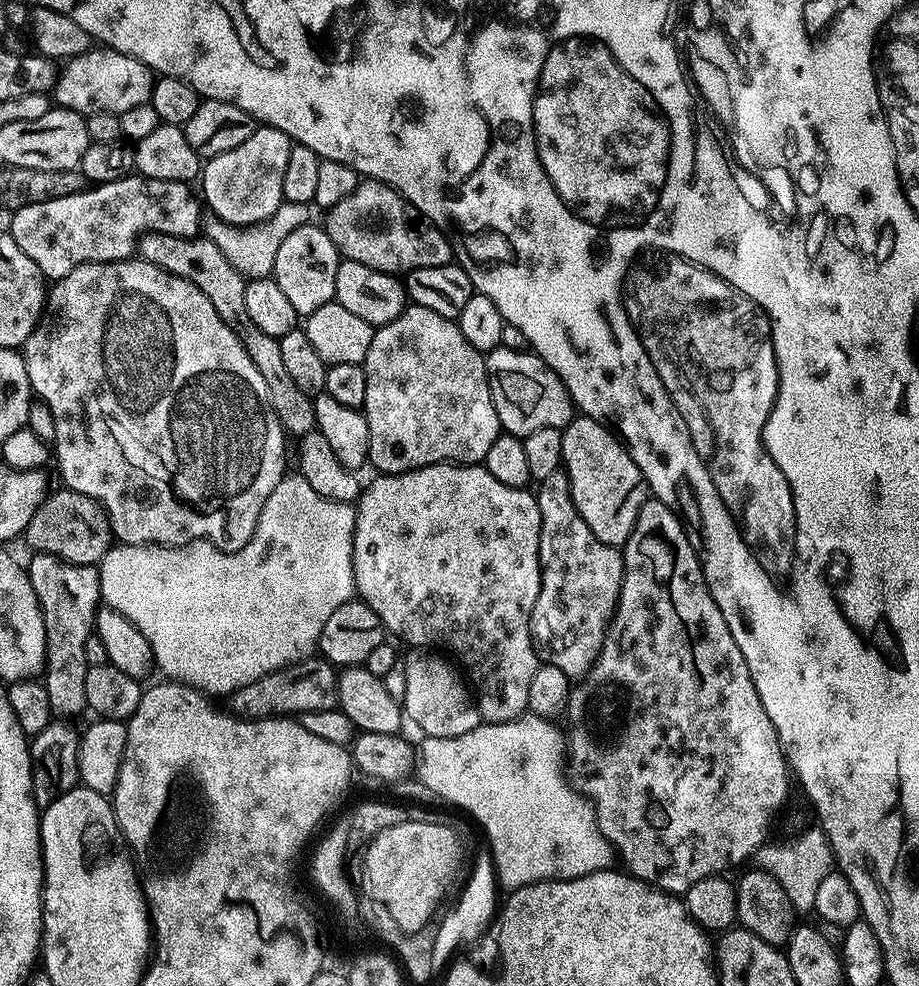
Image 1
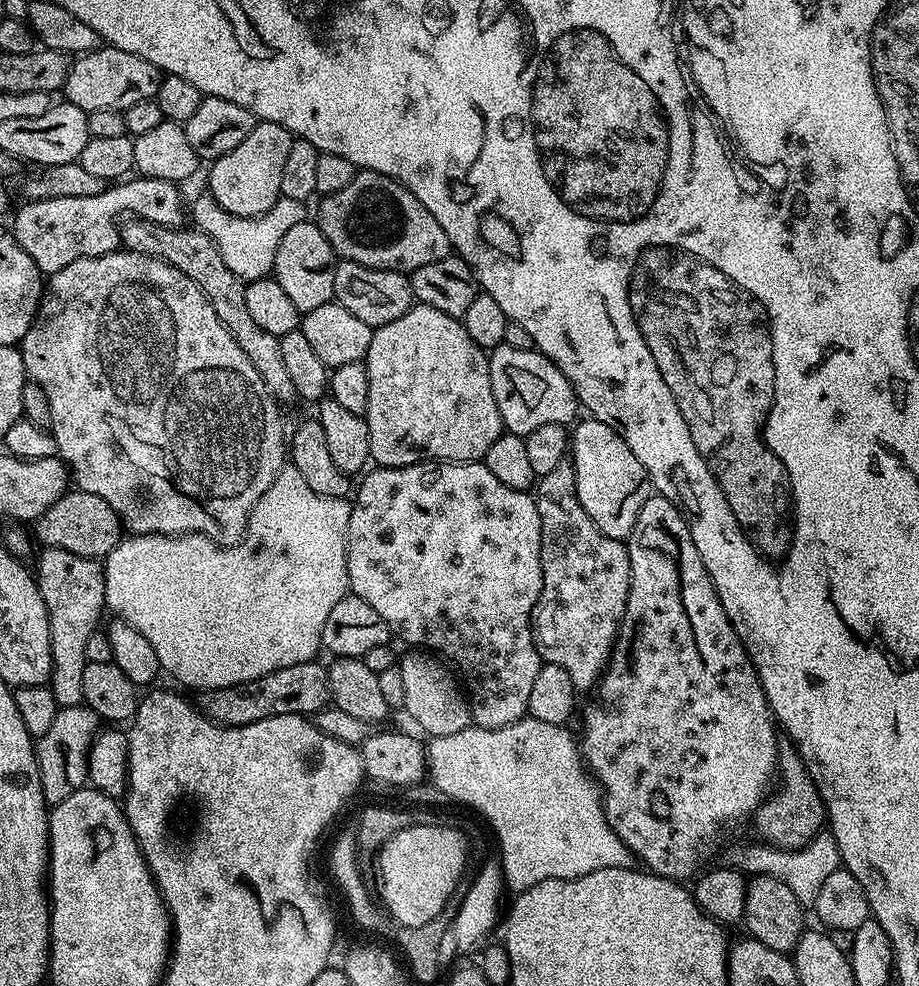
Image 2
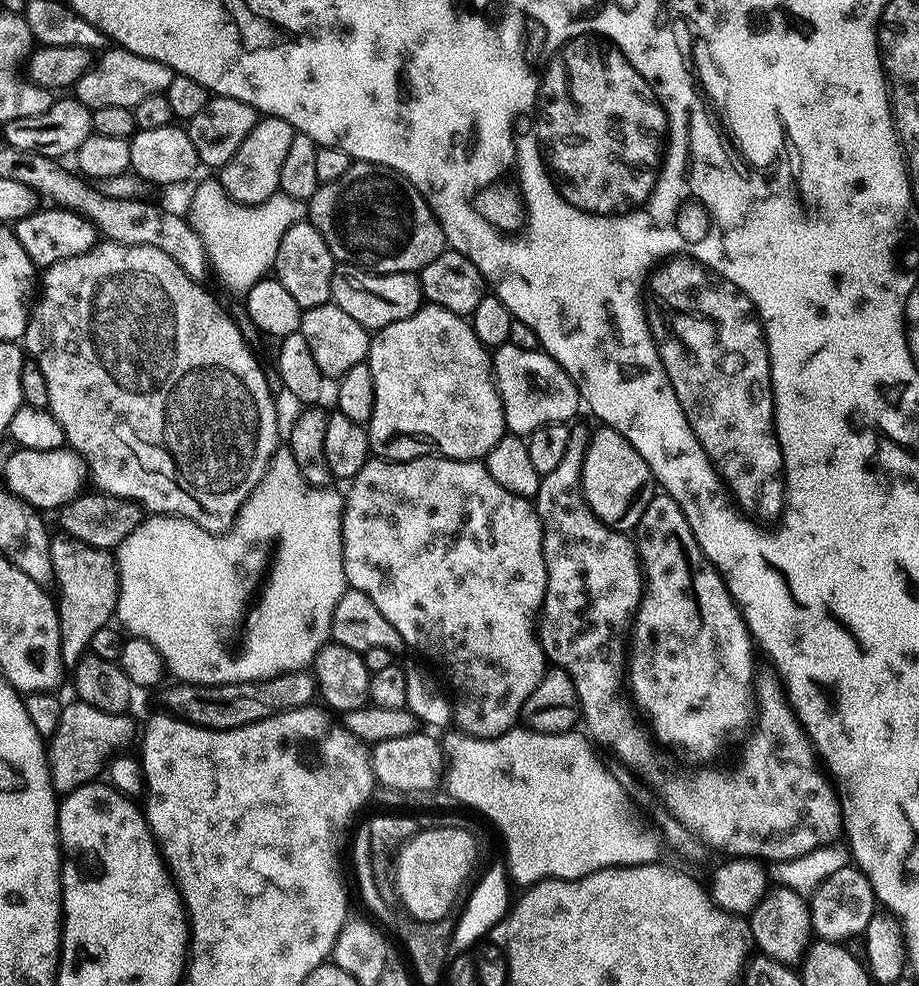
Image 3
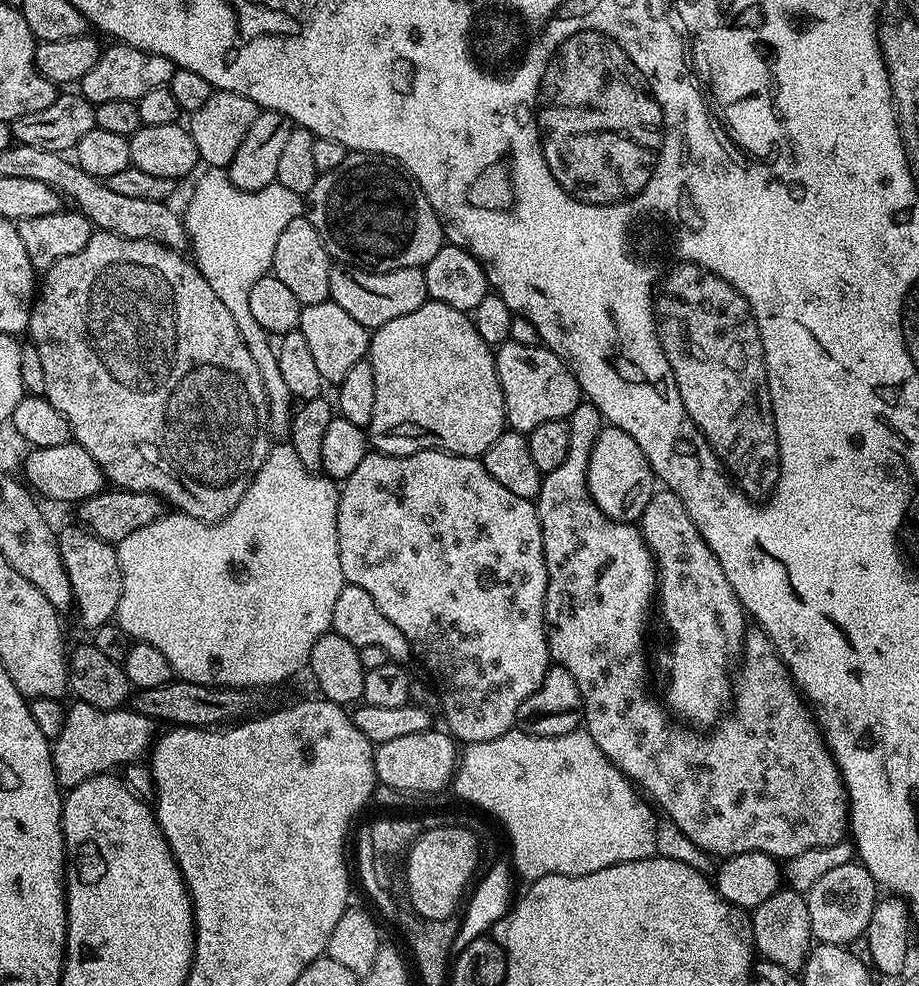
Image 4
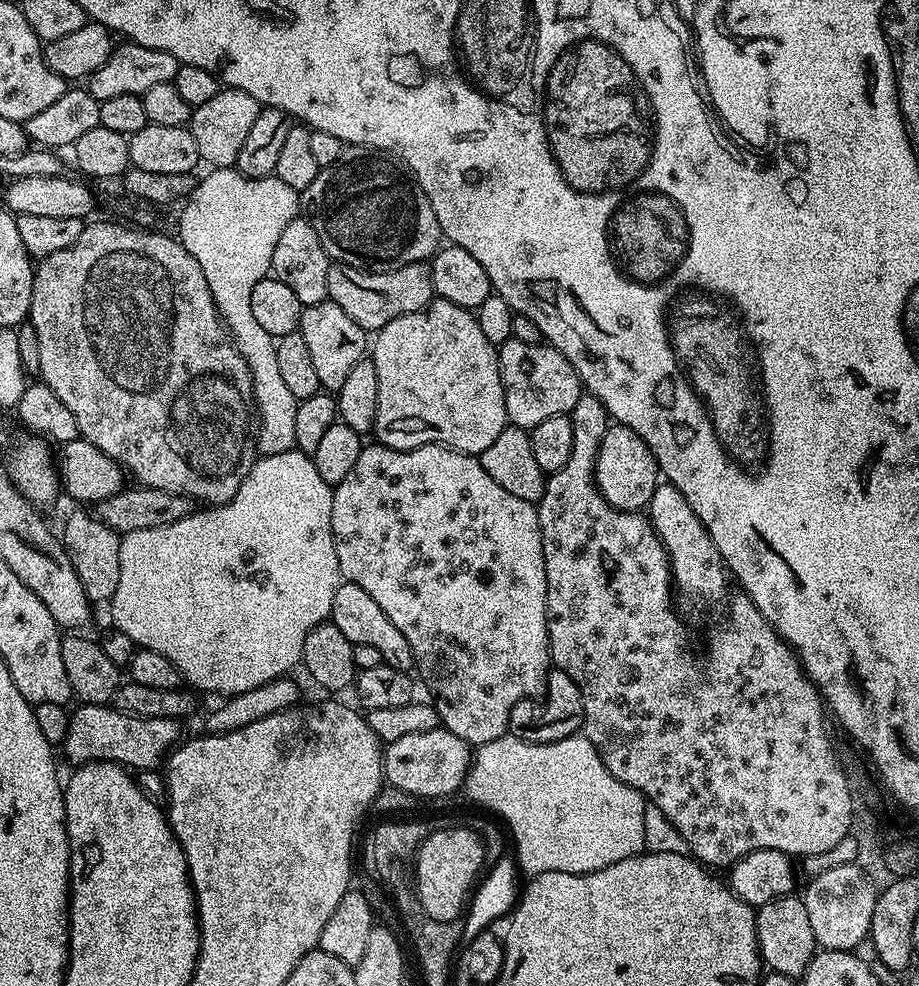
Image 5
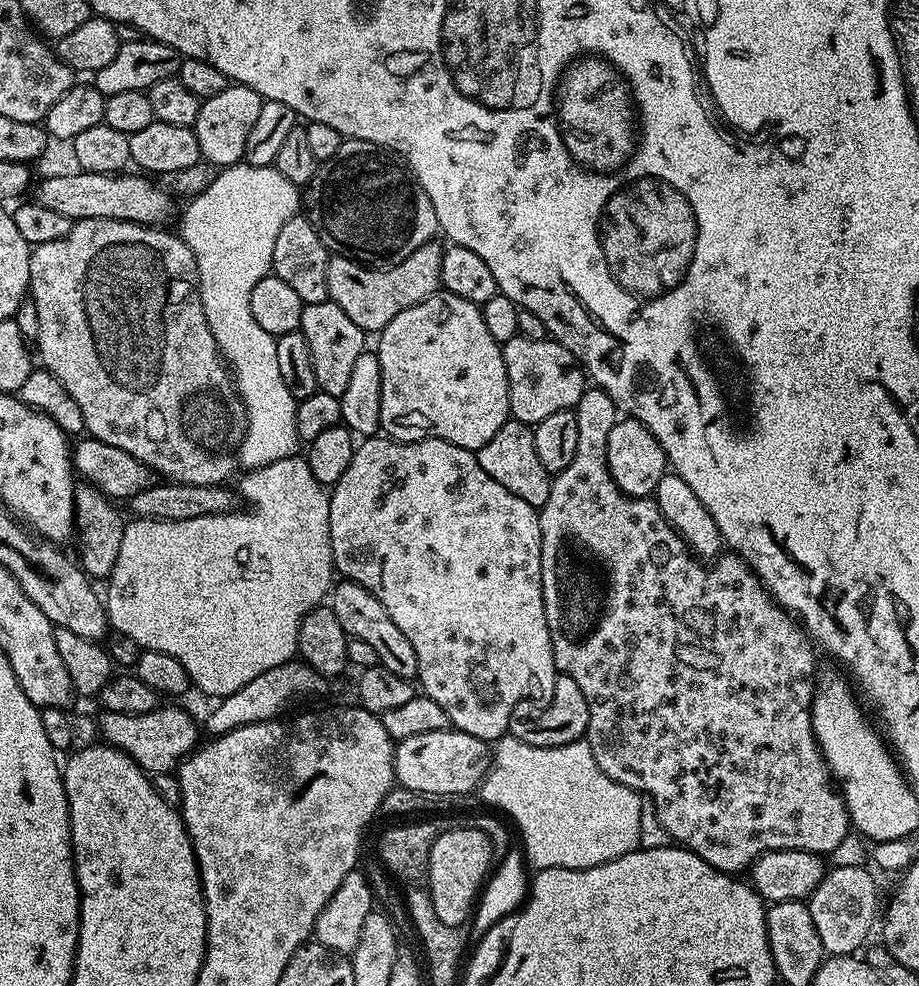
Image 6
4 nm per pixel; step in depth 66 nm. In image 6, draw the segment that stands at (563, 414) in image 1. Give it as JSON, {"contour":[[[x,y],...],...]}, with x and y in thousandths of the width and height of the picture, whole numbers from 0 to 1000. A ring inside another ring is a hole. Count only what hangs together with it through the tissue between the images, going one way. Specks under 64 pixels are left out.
{"contour":[[[563,339],[547,351],[551,367],[551,383],[555,396],[556,425],[582,432],[607,416],[626,415],[629,404],[633,404],[638,392],[638,378],[631,369],[603,344],[578,345]]]}

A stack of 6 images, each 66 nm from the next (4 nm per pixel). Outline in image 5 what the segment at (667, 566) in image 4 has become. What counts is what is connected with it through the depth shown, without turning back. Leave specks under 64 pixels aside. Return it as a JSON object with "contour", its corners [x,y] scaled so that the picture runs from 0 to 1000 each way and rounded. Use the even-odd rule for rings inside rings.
{"contour":[[[726,489],[715,490],[712,501],[707,505],[703,522],[709,529],[709,539],[723,552],[727,559],[727,572],[731,576],[731,591],[734,599],[749,613],[757,617],[766,617],[769,613],[779,613],[788,604],[788,584],[790,577],[783,560],[777,554],[768,533],[751,517],[751,509],[742,505],[742,501],[733,492]]]}

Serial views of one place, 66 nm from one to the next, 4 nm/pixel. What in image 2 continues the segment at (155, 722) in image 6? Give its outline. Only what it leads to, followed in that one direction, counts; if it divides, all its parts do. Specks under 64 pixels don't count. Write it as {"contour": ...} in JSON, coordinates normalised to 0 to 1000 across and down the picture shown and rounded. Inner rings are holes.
{"contour":[[[90,713],[62,721],[54,740],[38,752],[39,776],[44,782],[44,796],[48,814],[52,817],[66,815],[76,805],[96,795],[96,759],[104,746],[111,731]]]}

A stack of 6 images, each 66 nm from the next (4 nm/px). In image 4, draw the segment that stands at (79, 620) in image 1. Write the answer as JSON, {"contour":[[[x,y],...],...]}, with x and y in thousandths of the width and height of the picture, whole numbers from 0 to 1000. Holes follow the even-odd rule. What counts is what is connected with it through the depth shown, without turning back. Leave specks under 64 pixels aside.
{"contour":[[[90,533],[82,534],[64,537],[65,566],[76,590],[81,622],[89,636],[102,639],[125,626],[126,616],[133,606],[133,578],[123,553],[116,552]]]}

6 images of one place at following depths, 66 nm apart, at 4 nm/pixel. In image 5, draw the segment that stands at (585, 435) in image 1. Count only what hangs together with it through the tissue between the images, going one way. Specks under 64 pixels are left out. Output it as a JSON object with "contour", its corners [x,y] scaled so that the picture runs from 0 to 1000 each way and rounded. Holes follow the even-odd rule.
{"contour":[[[667,429],[659,436],[649,461],[649,494],[666,515],[675,519],[696,519],[704,516],[716,490],[716,476],[709,454],[681,432]]]}

